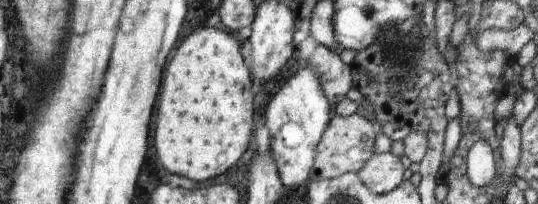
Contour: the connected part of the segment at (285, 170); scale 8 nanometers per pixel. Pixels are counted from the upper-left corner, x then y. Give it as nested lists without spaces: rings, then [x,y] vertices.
[[[307,66],[292,75],[266,108],[265,142],[275,159],[279,177],[290,188],[307,184],[323,132],[330,126],[330,103],[315,72]]]

